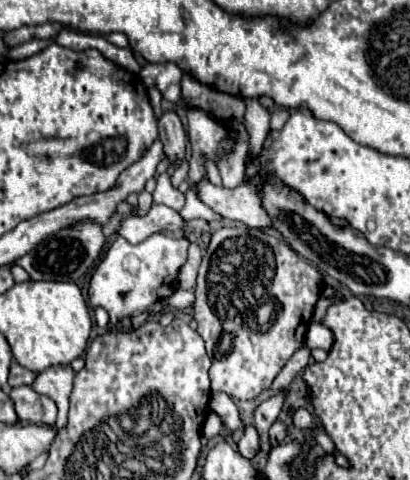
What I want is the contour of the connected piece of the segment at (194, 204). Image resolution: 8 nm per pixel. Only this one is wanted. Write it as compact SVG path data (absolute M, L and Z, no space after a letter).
M187 192L187 204L185 204L185 208L181 210L181 216L185 218L185 220L195 220L195 218L205 218L205 220L223 220L217 212L213 212L209 206L205 206L199 198L197 198L197 194L193 196L189 196L189 192Z

